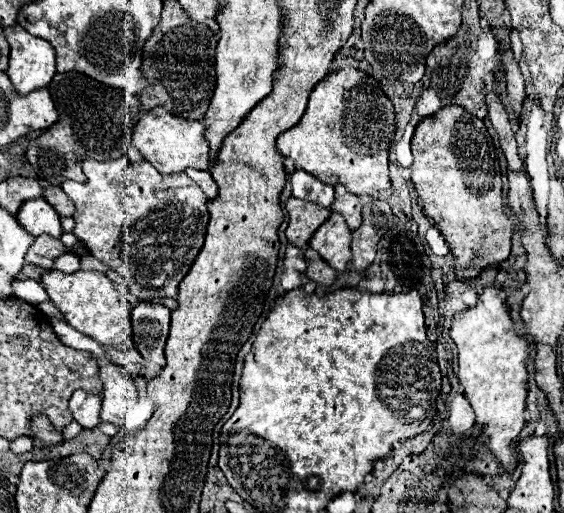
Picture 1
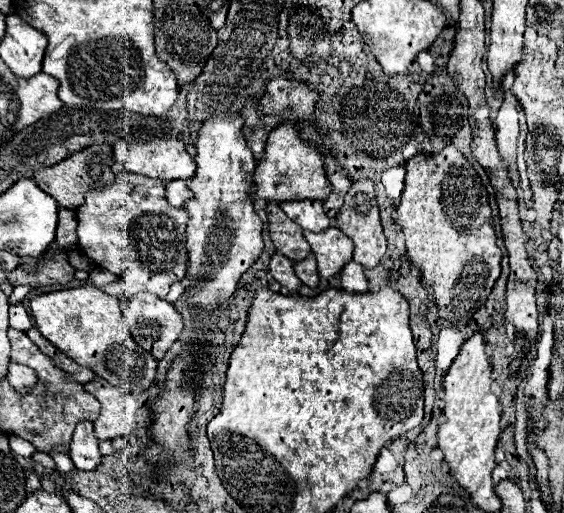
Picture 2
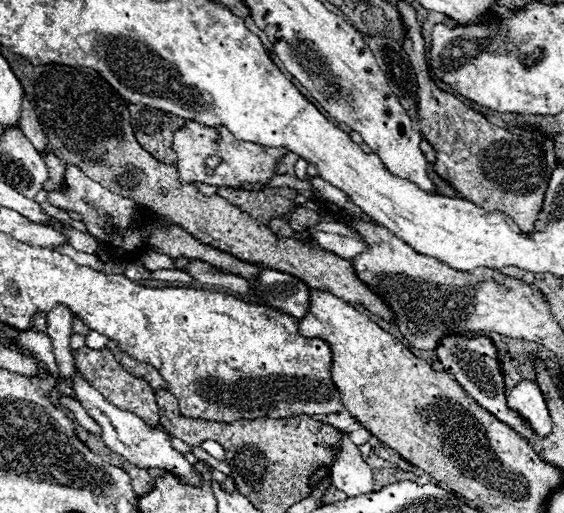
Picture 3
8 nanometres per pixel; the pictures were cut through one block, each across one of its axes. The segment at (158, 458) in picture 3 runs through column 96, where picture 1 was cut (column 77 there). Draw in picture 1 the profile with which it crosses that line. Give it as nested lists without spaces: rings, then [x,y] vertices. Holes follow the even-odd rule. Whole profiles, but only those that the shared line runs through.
[[[78,390],[70,398],[70,412],[82,430],[96,428],[100,424],[100,396],[90,396],[84,390]]]

